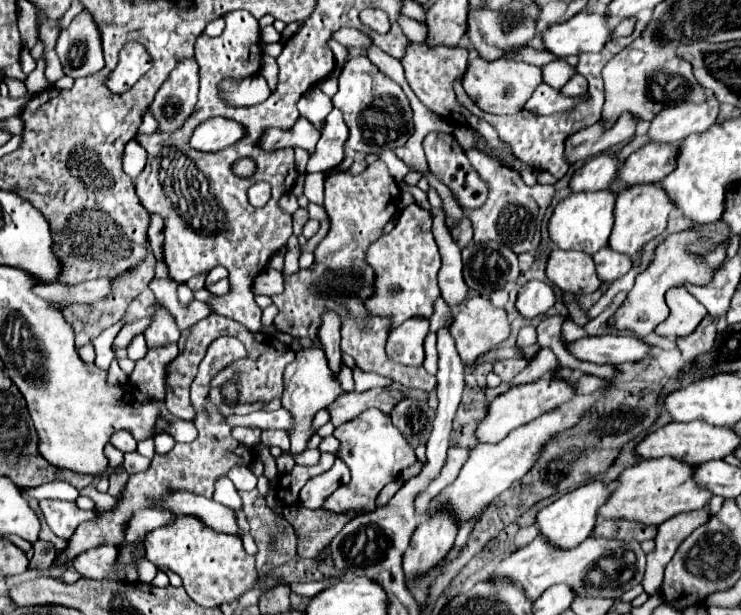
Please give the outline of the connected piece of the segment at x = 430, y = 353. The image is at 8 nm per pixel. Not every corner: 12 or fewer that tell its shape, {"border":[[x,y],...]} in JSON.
{"border":[[437,336],[425,338],[423,368],[429,374],[437,372]]}

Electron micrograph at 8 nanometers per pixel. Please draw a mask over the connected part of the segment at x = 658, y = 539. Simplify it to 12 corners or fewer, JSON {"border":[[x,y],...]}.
{"border":[[707,506],[659,526],[641,586],[661,592],[679,544],[709,518]]}

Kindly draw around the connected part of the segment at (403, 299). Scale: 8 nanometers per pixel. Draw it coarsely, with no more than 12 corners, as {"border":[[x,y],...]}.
{"border":[[417,204],[371,244],[369,312],[429,318],[441,256]]}

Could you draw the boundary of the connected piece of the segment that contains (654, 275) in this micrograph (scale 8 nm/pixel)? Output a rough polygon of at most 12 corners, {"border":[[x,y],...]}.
{"border":[[695,232],[669,236],[613,318],[651,334],[669,316],[665,292],[707,284],[725,244],[689,254]]}

